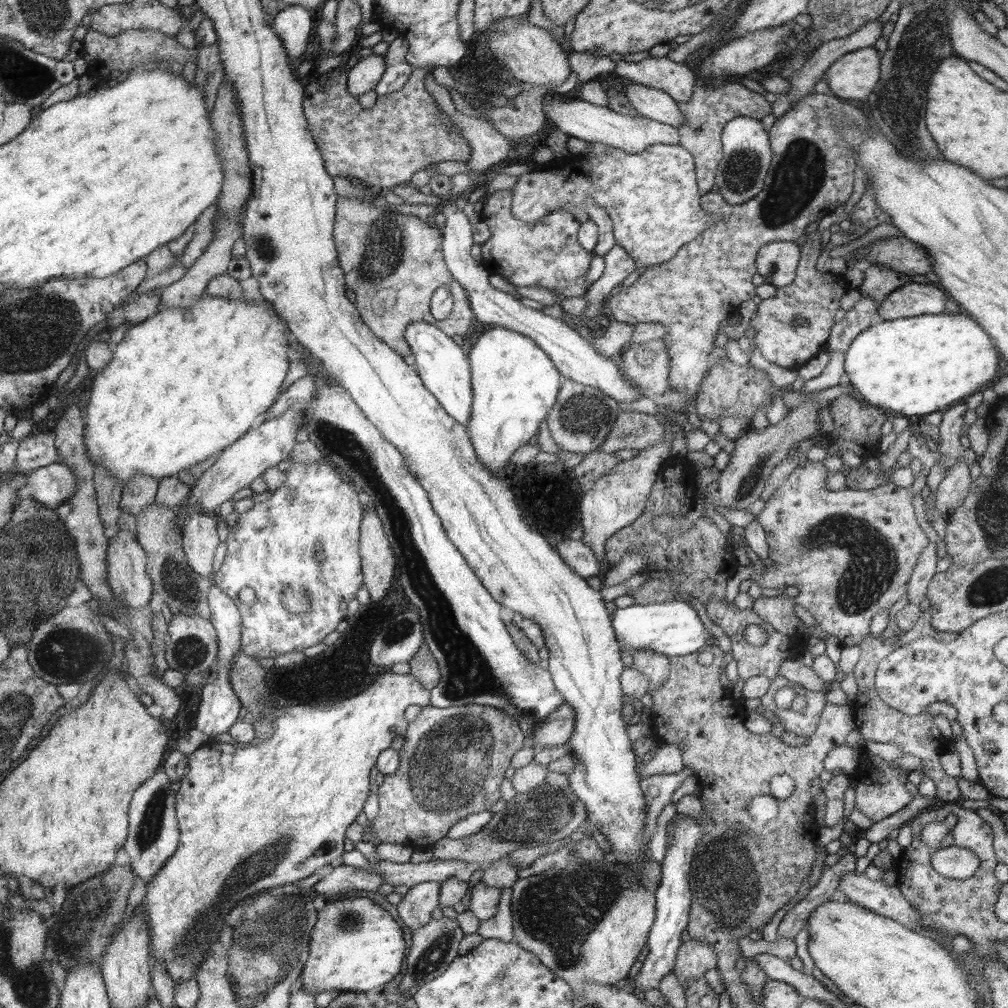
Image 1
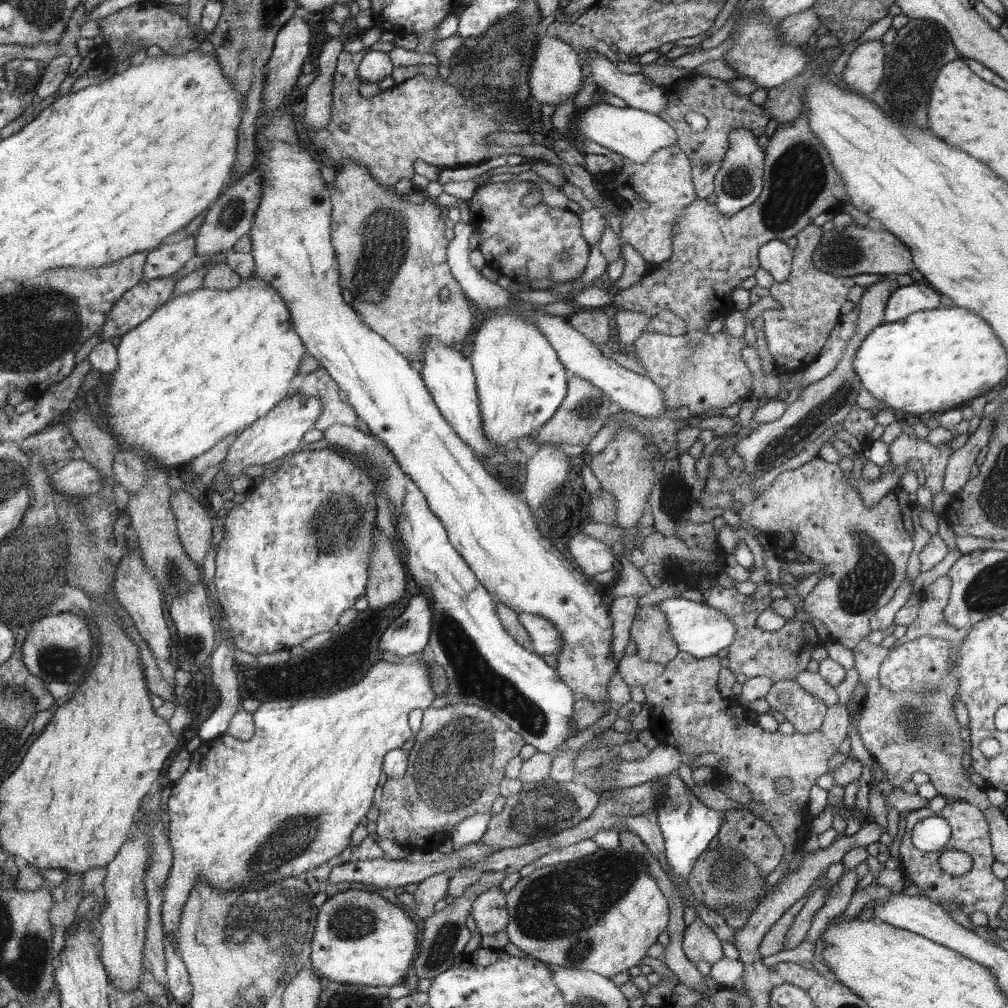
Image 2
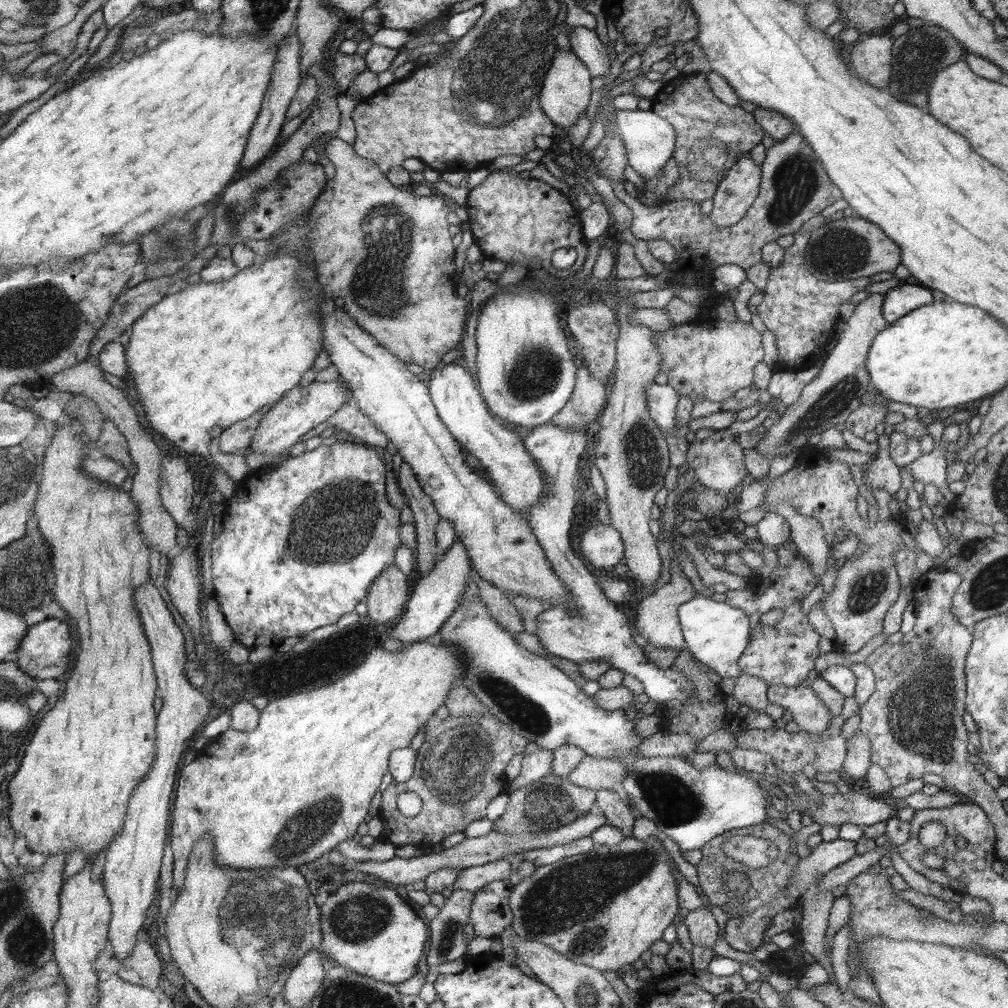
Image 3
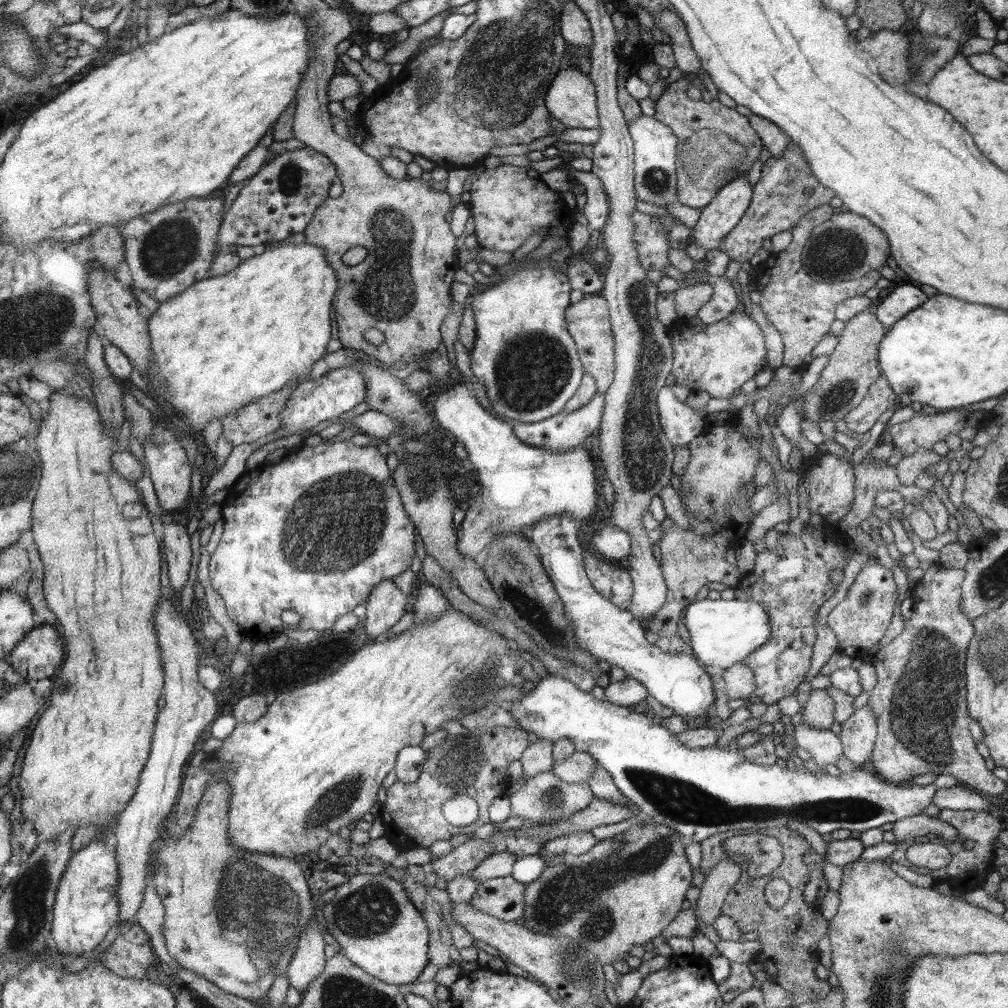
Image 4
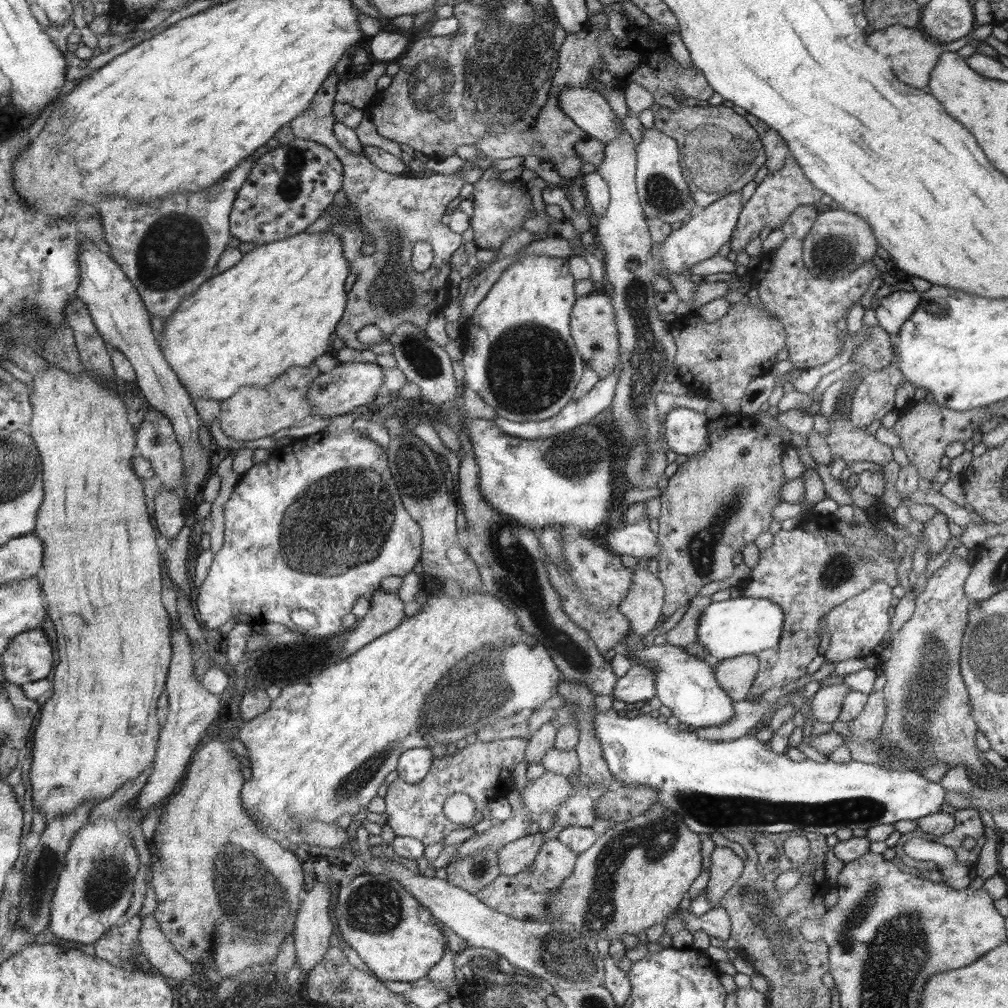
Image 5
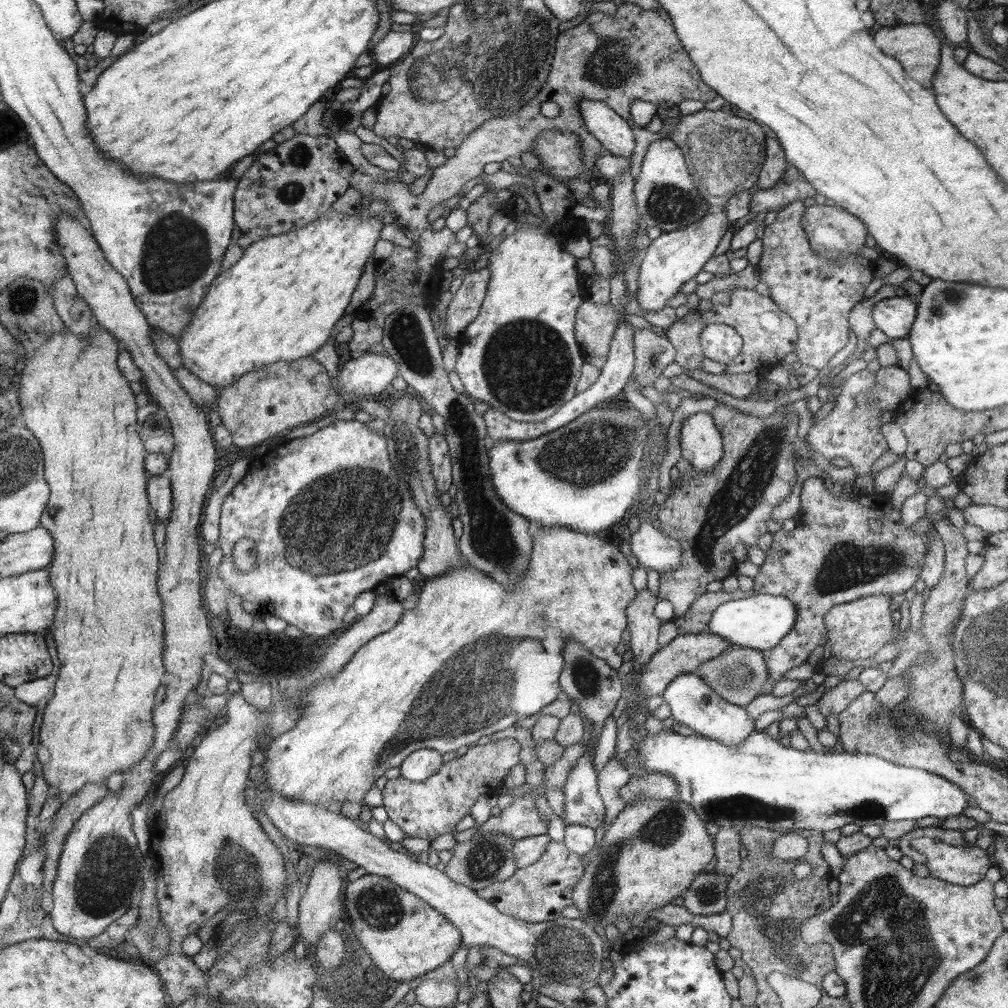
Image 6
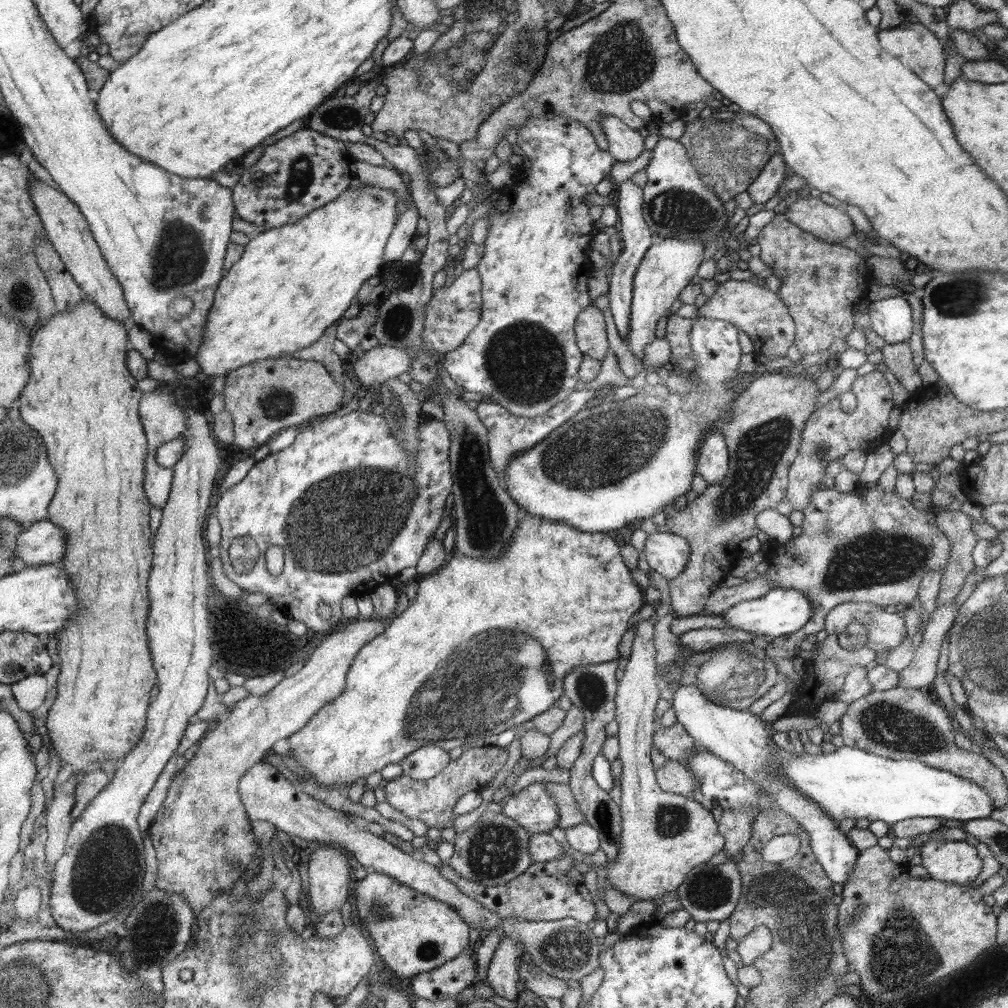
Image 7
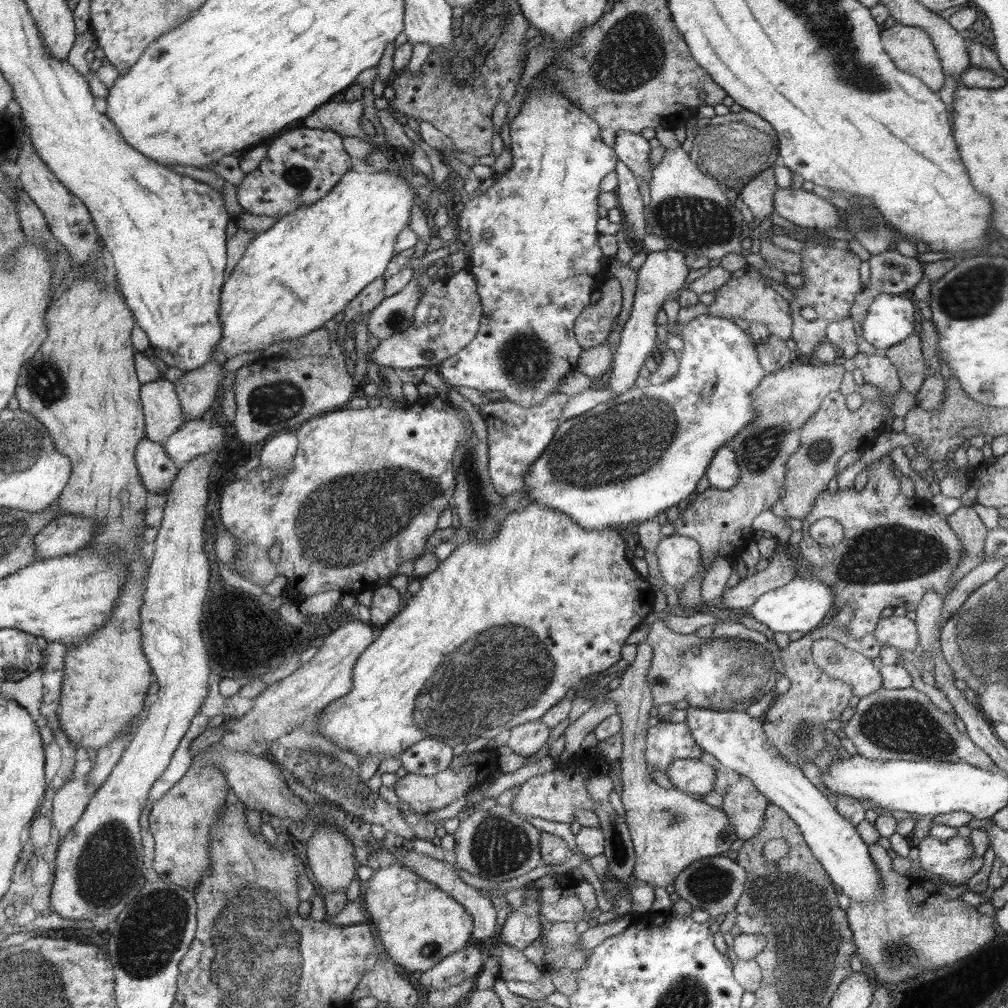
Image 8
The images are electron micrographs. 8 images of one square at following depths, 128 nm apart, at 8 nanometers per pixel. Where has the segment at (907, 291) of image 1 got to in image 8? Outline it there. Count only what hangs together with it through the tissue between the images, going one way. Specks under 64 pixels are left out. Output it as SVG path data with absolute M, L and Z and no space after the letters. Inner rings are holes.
M878 294L861 324L861 336L883 352L912 336L916 328L916 308L908 298Z

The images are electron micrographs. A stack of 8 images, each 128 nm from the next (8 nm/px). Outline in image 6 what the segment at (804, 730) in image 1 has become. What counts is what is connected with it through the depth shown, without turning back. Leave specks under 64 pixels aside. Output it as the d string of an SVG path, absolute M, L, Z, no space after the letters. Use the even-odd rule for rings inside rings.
M844 679L825 692L816 702L818 710L826 718L832 713L840 714L856 697L864 692L864 685L856 679Z

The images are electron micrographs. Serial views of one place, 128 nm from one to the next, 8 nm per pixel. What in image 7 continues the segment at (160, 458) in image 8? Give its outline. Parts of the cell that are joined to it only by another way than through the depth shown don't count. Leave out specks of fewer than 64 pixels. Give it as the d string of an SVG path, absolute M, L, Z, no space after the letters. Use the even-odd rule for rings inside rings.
M151 449L146 466L146 494L148 495L148 500L151 500L153 505L159 506L161 509L168 502L172 488L172 476L172 469L162 467L156 461L156 455Z

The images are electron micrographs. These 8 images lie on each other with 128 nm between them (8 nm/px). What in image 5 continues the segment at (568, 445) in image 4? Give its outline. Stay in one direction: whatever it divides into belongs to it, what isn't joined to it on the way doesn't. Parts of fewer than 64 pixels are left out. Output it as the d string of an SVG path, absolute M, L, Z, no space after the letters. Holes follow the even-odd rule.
M620 361L615 365L615 370L612 370L611 374L608 374L607 378L602 378L599 382L590 390L590 392L584 394L584 396L576 399L573 398L558 415L553 416L548 420L530 421L530 422L516 422L508 420L498 416L494 418L495 424L499 426L500 430L507 433L509 436L519 437L522 440L545 440L546 438L555 438L556 436L564 436L566 432L573 430L580 425L584 425L592 418L596 418L600 412L604 412L612 400L615 398L616 388L619 385L619 377L623 372L622 364Z

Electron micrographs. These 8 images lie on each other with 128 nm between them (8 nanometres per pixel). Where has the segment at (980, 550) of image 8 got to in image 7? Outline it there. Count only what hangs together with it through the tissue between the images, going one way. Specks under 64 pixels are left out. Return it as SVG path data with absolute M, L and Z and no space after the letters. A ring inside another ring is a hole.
M959 510L937 511L938 526L951 540L951 558L943 568L941 588L936 606L948 603L956 597L965 584L966 577L976 569L973 550L978 536L972 529L973 519Z

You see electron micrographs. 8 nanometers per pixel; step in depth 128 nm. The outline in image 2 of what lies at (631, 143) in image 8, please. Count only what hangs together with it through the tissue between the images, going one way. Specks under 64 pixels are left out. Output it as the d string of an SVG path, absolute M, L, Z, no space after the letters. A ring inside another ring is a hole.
M540 34L534 50L528 80L530 80L531 96L538 103L558 106L561 102L581 92L583 88L582 67L580 67L580 61L578 61L578 53L575 48L572 48L572 45L556 38L556 36Z

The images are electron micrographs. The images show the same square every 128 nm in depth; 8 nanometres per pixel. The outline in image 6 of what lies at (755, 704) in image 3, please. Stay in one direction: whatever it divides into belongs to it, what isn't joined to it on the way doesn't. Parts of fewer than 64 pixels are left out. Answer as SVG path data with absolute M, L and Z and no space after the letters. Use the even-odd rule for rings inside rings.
M732 646L716 658L702 663L697 668L696 674L702 676L704 681L710 684L724 700L741 707L746 707L757 696L770 694L772 688L775 687L775 682L770 677L770 669L767 667L764 651L755 648Z

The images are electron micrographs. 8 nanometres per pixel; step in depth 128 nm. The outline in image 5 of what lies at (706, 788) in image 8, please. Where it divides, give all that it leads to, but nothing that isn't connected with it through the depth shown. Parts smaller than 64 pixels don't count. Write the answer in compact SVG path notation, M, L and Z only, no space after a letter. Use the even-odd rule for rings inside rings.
M644 784L614 786L597 800L595 807L598 821L626 822L659 804L659 792Z

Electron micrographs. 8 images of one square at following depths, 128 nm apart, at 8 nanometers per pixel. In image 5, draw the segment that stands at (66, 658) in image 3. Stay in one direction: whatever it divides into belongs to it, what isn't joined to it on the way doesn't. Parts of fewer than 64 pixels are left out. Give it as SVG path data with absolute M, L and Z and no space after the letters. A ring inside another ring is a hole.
M42 628L23 632L12 639L3 662L8 680L22 686L24 682L44 680L52 672L52 648Z

